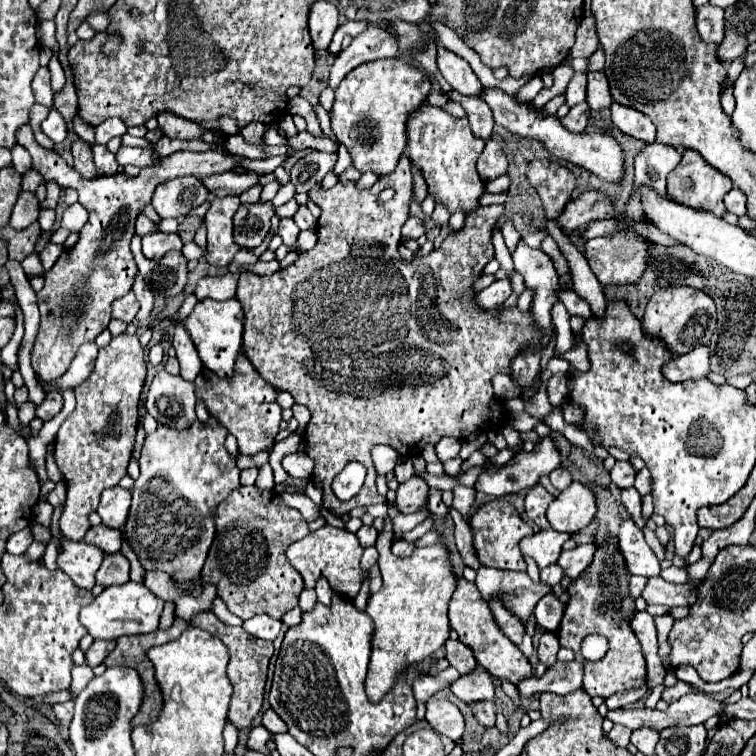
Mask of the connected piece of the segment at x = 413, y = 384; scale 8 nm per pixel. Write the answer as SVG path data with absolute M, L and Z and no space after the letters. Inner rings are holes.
M402 154L396 170L390 176L378 178L378 182L372 188L364 190L364 192L358 192L354 182L346 182L346 184L338 182L330 190L320 190L320 186L314 186L314 190L310 192L310 198L322 210L322 214L318 218L318 244L312 250L302 252L298 262L290 264L284 270L274 272L272 276L242 274L240 280L238 280L236 298L238 298L238 302L242 304L242 310L244 310L244 342L242 342L244 354L250 358L250 362L260 372L260 376L266 378L266 382L276 386L276 390L290 392L298 404L304 404L304 406L310 408L312 420L306 426L304 442L306 442L306 454L316 462L312 476L322 482L324 506L334 510L336 514L346 514L356 506L386 502L386 498L380 496L378 490L376 490L376 468L374 468L374 462L370 458L370 448L374 444L388 444L394 450L398 450L400 456L414 458L414 456L422 454L426 444L438 444L438 440L444 438L444 436L454 436L458 440L464 440L464 438L468 438L468 434L472 434L476 430L488 430L488 426L496 428L498 416L500 416L500 422L504 422L506 420L506 410L504 410L504 404L502 402L498 404L498 400L494 398L490 378L496 372L510 372L508 370L510 360L516 356L518 348L522 348L522 344L526 344L526 340L530 340L530 336L534 336L534 328L530 328L530 312L522 314L516 308L510 308L502 316L494 316L494 310L484 310L484 308L476 306L474 294L470 290L472 282L482 274L482 268L494 258L494 246L492 246L490 238L492 238L494 226L504 216L504 205L480 206L478 212L474 212L474 216L466 216L464 228L460 232L450 234L442 242L442 246L438 250L434 250L430 256L426 256L426 258L418 256L418 258L412 258L412 260L404 260L398 252L398 246L400 246L400 240L402 240L400 226L404 224L404 220L400 222L398 216L408 216L408 204L410 204L410 198L412 198L412 164L410 164L406 154ZM386 188L392 188L396 192L394 198L388 200L388 202L378 202L380 192L386 190ZM350 460L362 462L368 468L368 476L366 476L366 482L364 482L362 490L358 492L358 496L354 496L348 502L342 502L332 492L332 480Z

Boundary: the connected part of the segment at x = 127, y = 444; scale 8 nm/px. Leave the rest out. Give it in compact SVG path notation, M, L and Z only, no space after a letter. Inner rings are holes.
M120 334L112 338L112 342L106 348L100 350L96 368L90 374L90 380L86 380L82 388L74 390L76 410L62 422L54 440L54 458L68 486L66 506L60 516L60 530L70 540L82 540L82 536L90 528L88 514L98 508L102 490L116 486L120 478L126 474L126 468L134 450L134 436L136 436L136 426L138 426L138 400L144 388L144 380L146 380L146 364L142 358L140 340L136 336Z

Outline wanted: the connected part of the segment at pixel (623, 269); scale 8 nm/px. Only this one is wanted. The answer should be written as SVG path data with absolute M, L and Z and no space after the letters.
M622 230L622 232L612 234L612 236L588 240L584 256L586 256L592 272L596 274L596 278L602 284L630 284L630 282L636 282L646 268L646 258L648 258L646 244L648 242L644 238Z

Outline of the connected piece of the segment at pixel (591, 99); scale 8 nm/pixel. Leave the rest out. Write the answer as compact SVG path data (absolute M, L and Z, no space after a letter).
M588 72L588 98L586 102L590 104L592 110L604 110L612 104L608 80L604 72Z

